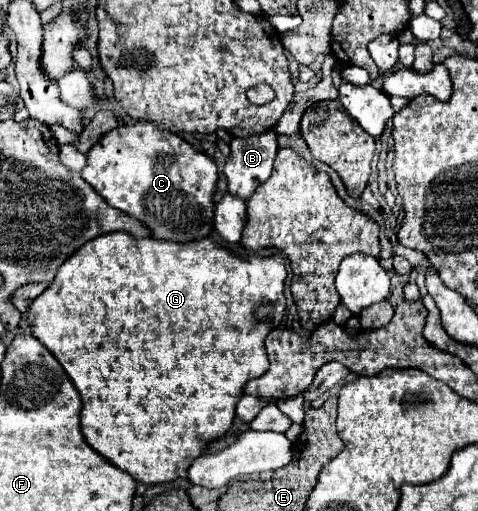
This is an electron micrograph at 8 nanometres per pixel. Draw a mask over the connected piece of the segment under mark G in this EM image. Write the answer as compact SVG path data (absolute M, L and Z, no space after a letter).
M115 232L103 234L103 238L93 238L91 242L87 242L87 246L83 246L83 250L77 250L71 258L67 258L67 262L63 262L63 266L57 270L53 284L31 302L27 320L33 336L43 342L45 348L59 360L59 364L65 368L71 382L81 394L81 400L85 404L85 408L81 410L81 432L85 436L85 442L111 464L129 472L137 482L167 484L177 478L187 478L191 462L199 458L199 454L203 454L205 446L213 440L219 440L231 428L235 406L243 396L243 386L249 380L259 378L263 370L269 368L263 342L271 328L277 328L283 318L286 306L286 297L283 294L285 278L287 270L283 256L237 256L211 238L179 244L153 238L137 240L129 234Z

